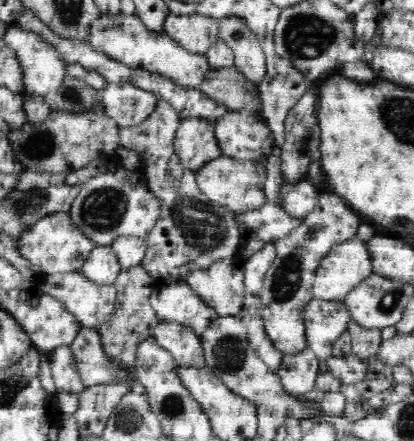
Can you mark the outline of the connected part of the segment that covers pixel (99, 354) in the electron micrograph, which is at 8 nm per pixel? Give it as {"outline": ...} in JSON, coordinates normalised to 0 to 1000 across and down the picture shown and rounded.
{"outline":[[[193,744],[179,773],[164,782],[205,878],[266,868],[290,855],[285,841],[249,800],[234,748]]]}

